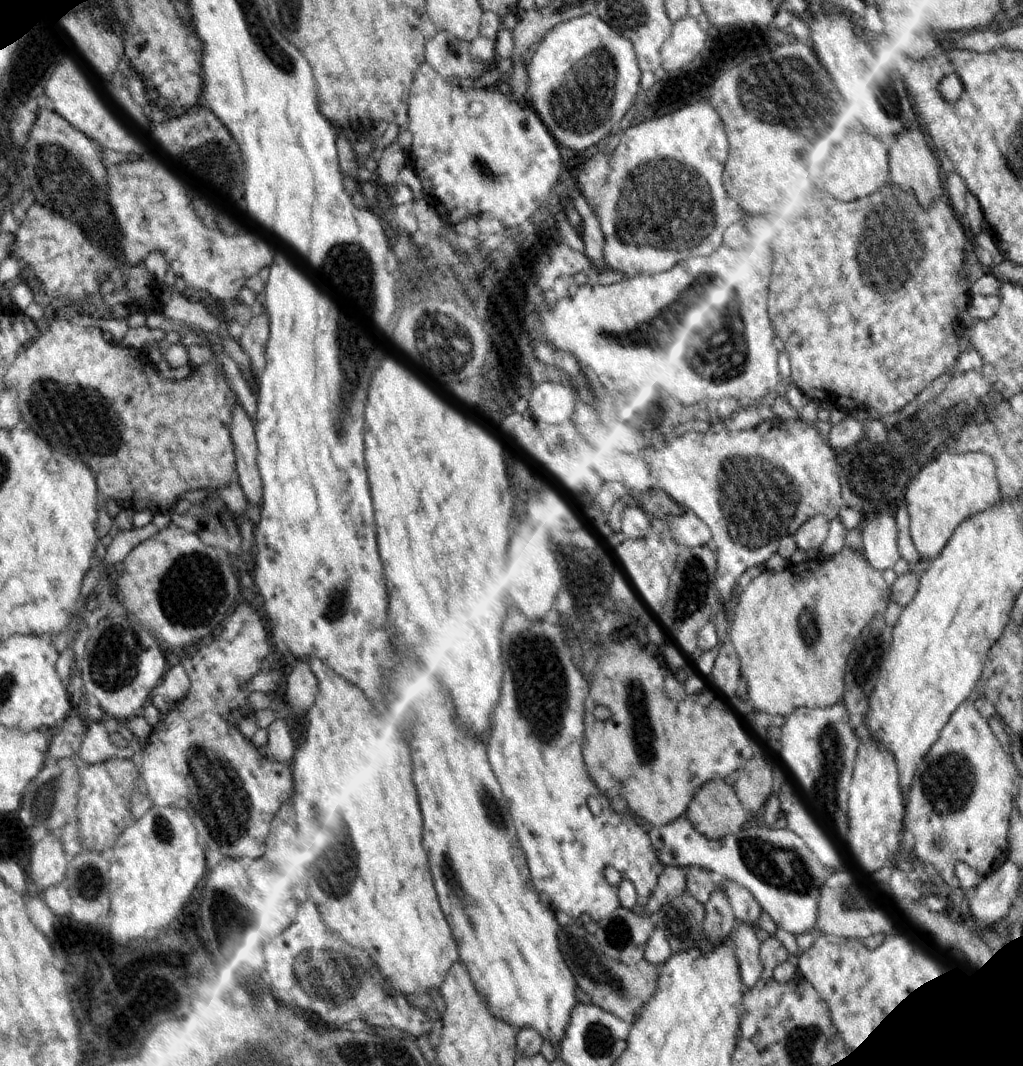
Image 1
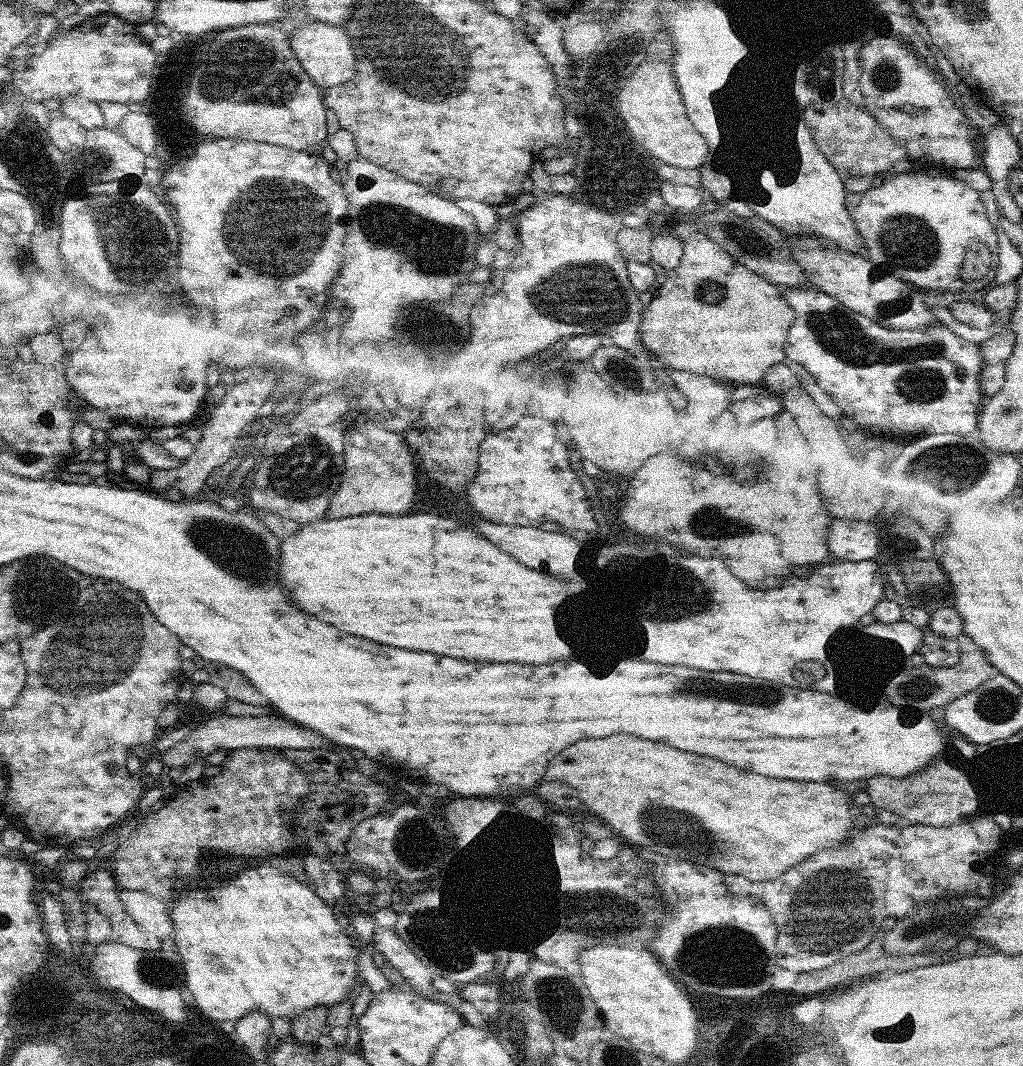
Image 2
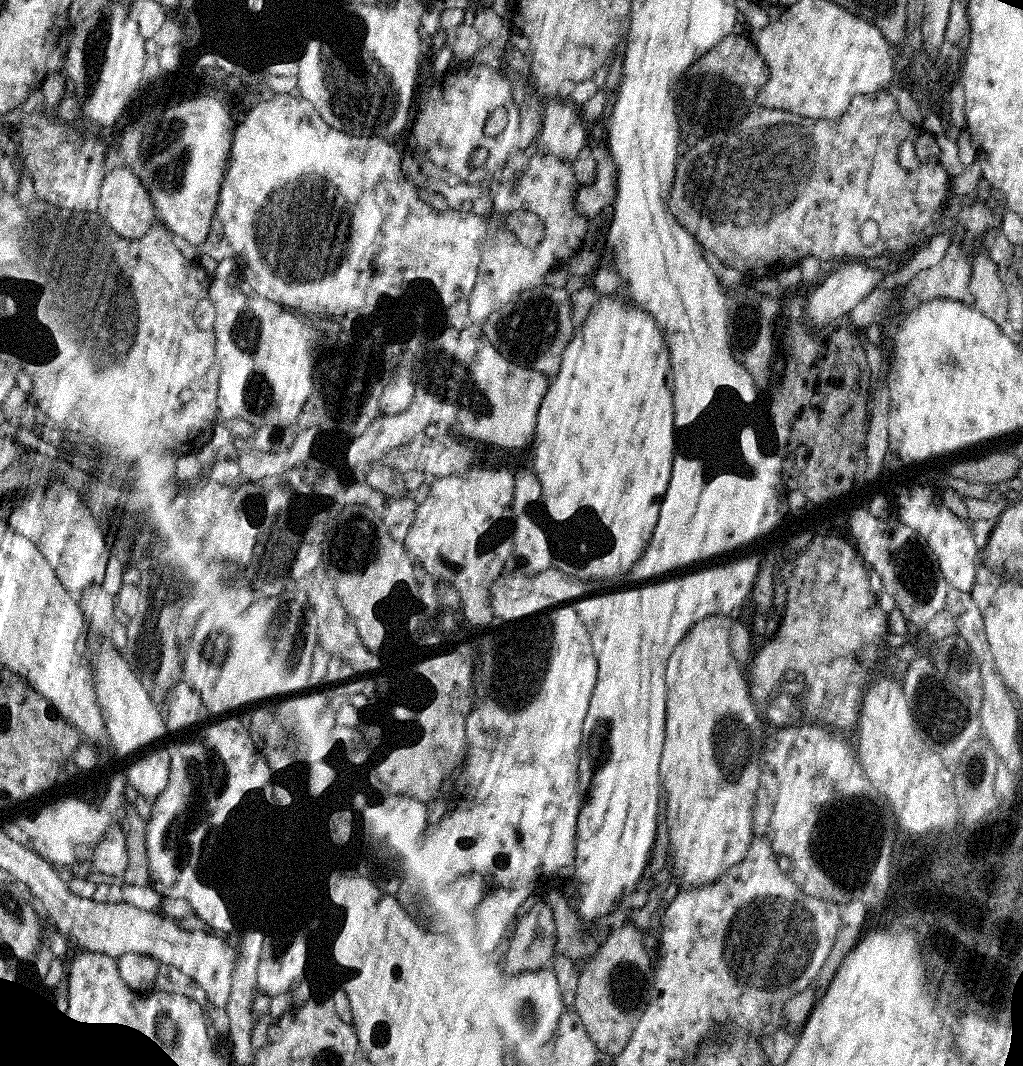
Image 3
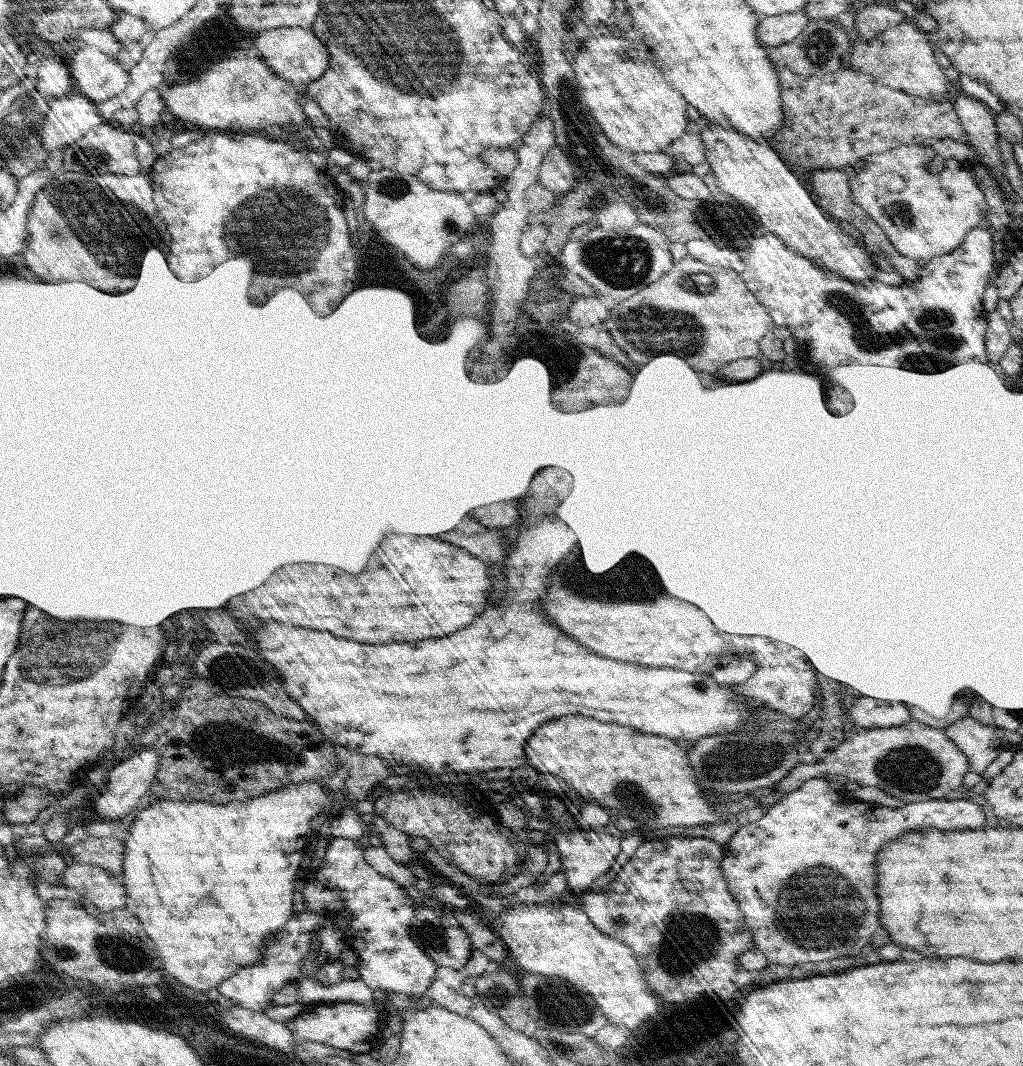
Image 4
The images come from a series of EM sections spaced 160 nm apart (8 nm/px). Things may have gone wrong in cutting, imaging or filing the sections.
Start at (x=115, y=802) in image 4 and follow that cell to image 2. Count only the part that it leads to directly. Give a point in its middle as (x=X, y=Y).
(x=232, y=732)

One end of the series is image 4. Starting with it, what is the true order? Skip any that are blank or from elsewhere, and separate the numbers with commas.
4, 3, 2, 1

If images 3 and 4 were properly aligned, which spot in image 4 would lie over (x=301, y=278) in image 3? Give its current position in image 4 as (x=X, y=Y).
(x=326, y=243)

